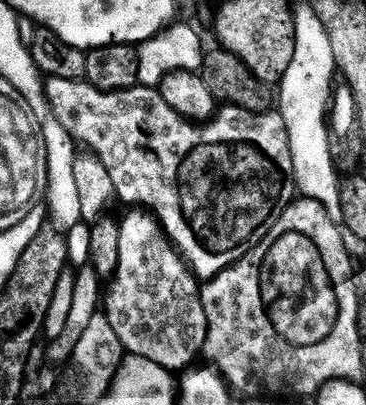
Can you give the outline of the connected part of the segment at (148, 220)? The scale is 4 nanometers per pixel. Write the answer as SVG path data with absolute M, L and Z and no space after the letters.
M145 209L126 211L129 212L119 219L118 265L108 280L109 292L106 290L103 295L103 312L113 330L112 338L121 342L129 355L147 358L166 371L177 373L190 366L189 361L199 355L205 341L205 310L199 294L199 280L181 258L156 215Z

